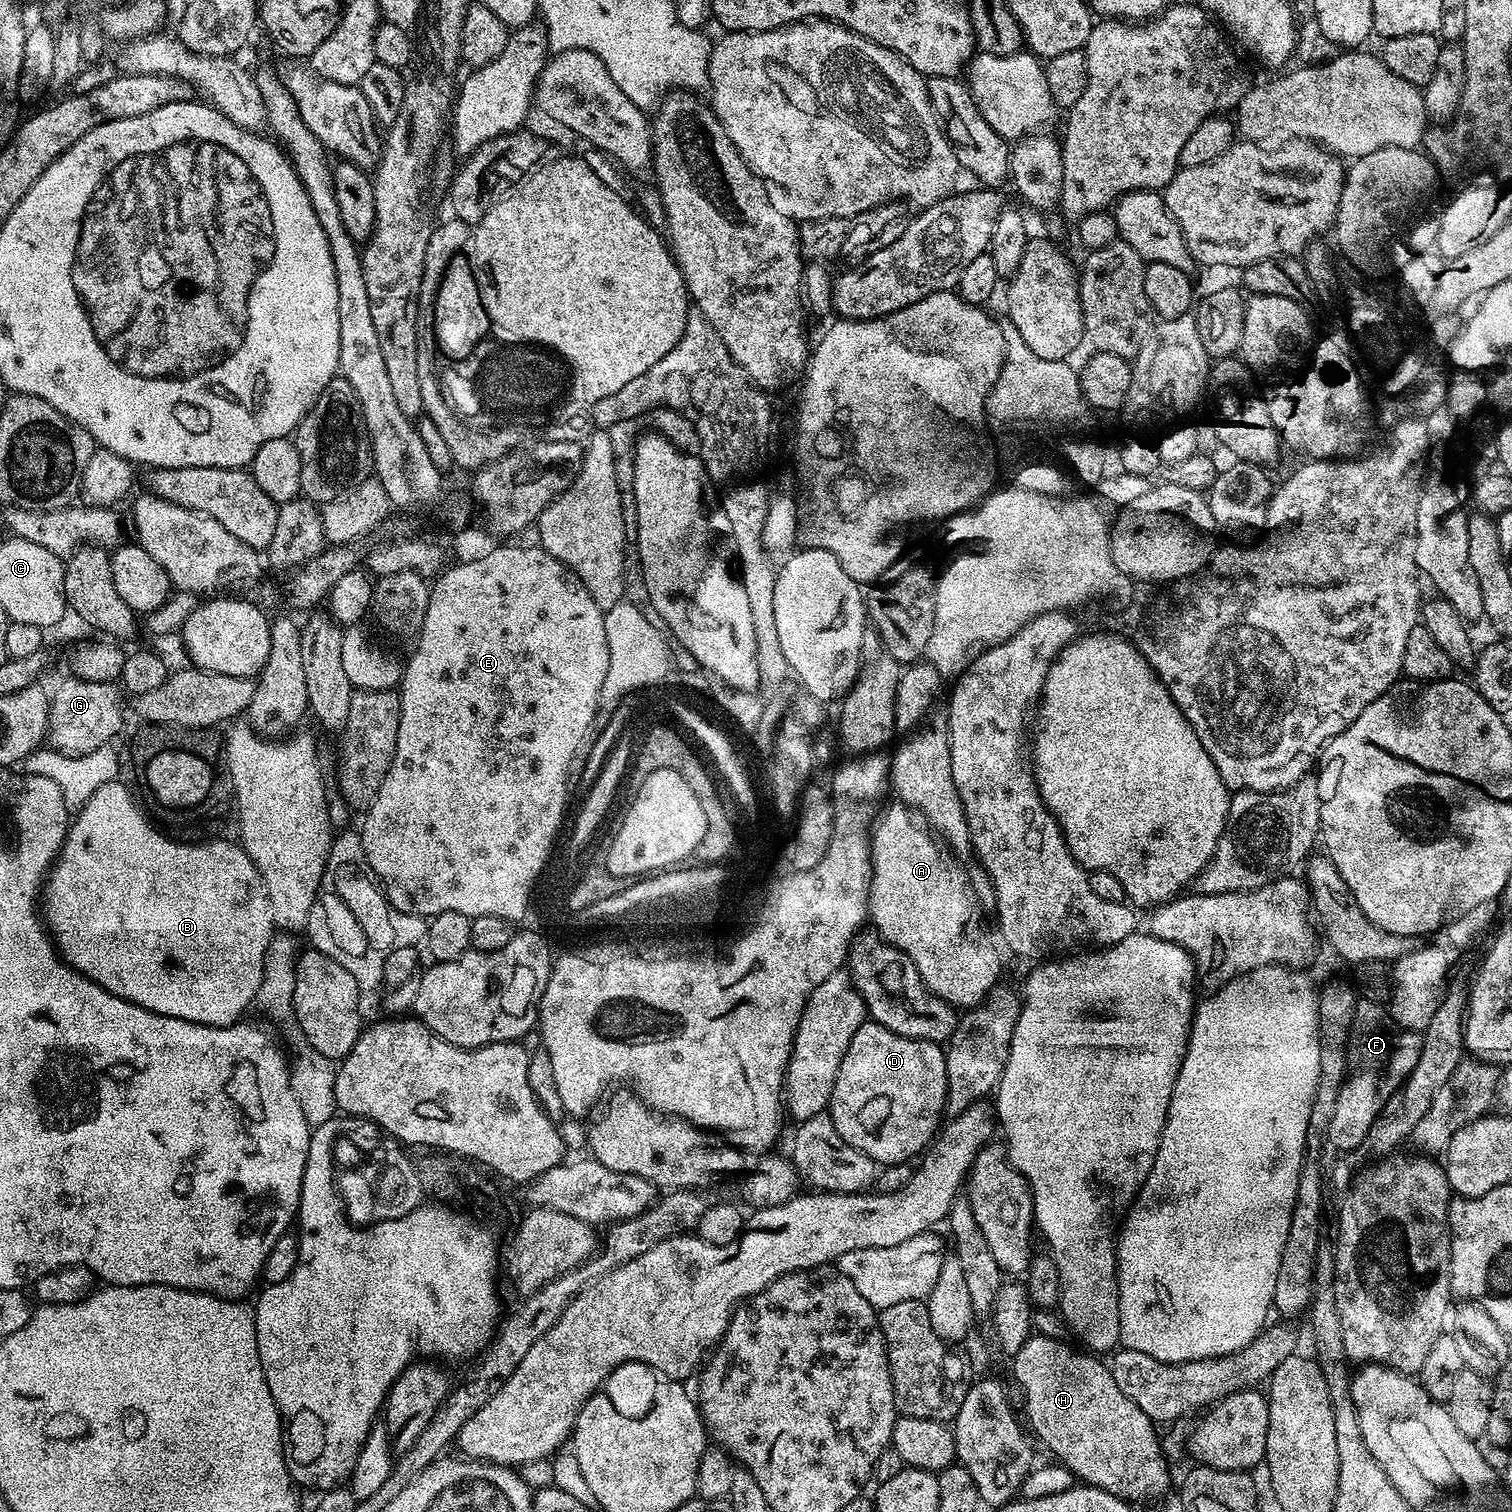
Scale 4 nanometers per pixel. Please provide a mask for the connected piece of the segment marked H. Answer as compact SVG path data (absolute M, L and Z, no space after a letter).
M1033 1334L1029 1336L1028 1340L1022 1346L1022 1350L1018 1350L1018 1354L1011 1357L1010 1364L1012 1364L1012 1376L1020 1383L1020 1388L1024 1391L1024 1408L1028 1411L1027 1423L1032 1423L1031 1431L1036 1431L1035 1439L1045 1444L1050 1451L1053 1452L1055 1459L1064 1467L1069 1468L1073 1477L1077 1481L1083 1482L1085 1485L1093 1488L1101 1488L1110 1494L1114 1494L1118 1498L1129 1502L1137 1502L1136 1500L1148 1500L1151 1496L1160 1498L1169 1491L1168 1488L1168 1464L1170 1464L1169 1457L1164 1454L1164 1445L1162 1443L1161 1433L1156 1433L1157 1425L1147 1416L1142 1414L1142 1410L1138 1410L1138 1406L1134 1406L1134 1402L1130 1402L1130 1398L1126 1398L1126 1394L1122 1394L1122 1390L1118 1390L1118 1386L1114 1382L1114 1374L1111 1367L1107 1363L1104 1364L1103 1359L1097 1358L1095 1355L1089 1354L1087 1351L1081 1350L1079 1347L1071 1348L1071 1343L1063 1340L1055 1340L1049 1336L1042 1336Z

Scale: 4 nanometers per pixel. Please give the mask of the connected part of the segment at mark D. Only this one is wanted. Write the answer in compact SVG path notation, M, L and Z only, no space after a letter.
M865 1022L850 1038L850 1050L842 1058L830 1115L838 1134L874 1158L877 1165L907 1164L937 1135L940 1116L945 1115L947 1089L946 1052L937 1041L906 1038L881 1024Z

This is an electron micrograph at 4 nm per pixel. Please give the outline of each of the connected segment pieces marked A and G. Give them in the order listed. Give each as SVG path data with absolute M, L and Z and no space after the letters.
M903 802L895 803L889 803L877 815L870 833L871 927L887 944L908 955L922 982L935 996L957 1010L972 1009L1001 983L1001 949L980 925L982 905L972 889L971 875L964 873L963 866L956 861L959 859L913 809Z
M75 674L69 677L51 689L46 744L64 756L89 756L94 750L111 745L119 734L124 724L122 692L115 683L81 680Z

